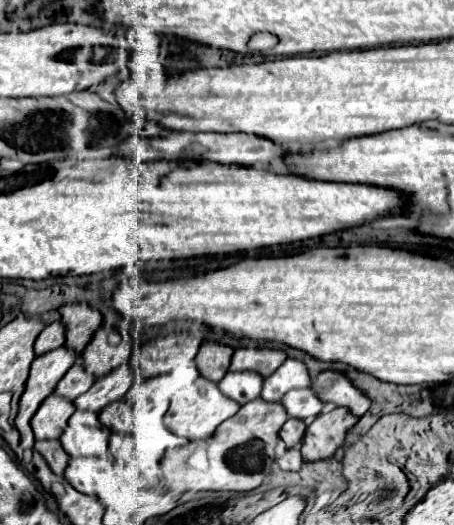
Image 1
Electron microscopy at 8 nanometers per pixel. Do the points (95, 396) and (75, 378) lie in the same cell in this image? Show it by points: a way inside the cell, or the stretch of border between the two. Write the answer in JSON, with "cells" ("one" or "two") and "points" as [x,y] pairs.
{"cells":"two","points":[[74,401],[78,397],[80,397],[80,395],[86,393],[86,391],[88,391],[90,387],[92,387],[92,385],[95,383],[95,378]]}

